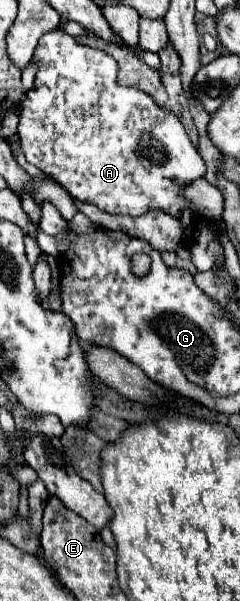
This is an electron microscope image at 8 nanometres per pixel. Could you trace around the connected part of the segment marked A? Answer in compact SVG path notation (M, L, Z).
M62 29L46 33L34 51L34 57L38 61L38 69L44 69L44 75L40 71L40 75L34 79L34 87L26 93L18 123L20 145L28 163L36 165L40 171L58 181L72 197L92 203L106 213L138 217L152 209L160 209L172 217L178 217L184 227L182 243L188 247L192 263L198 267L198 271L210 271L224 265L224 249L218 235L208 225L208 219L196 215L188 197L184 195L186 185L204 177L206 165L190 143L178 117L160 109L146 93L134 87L120 87L116 83L116 61L104 51L80 45Z

